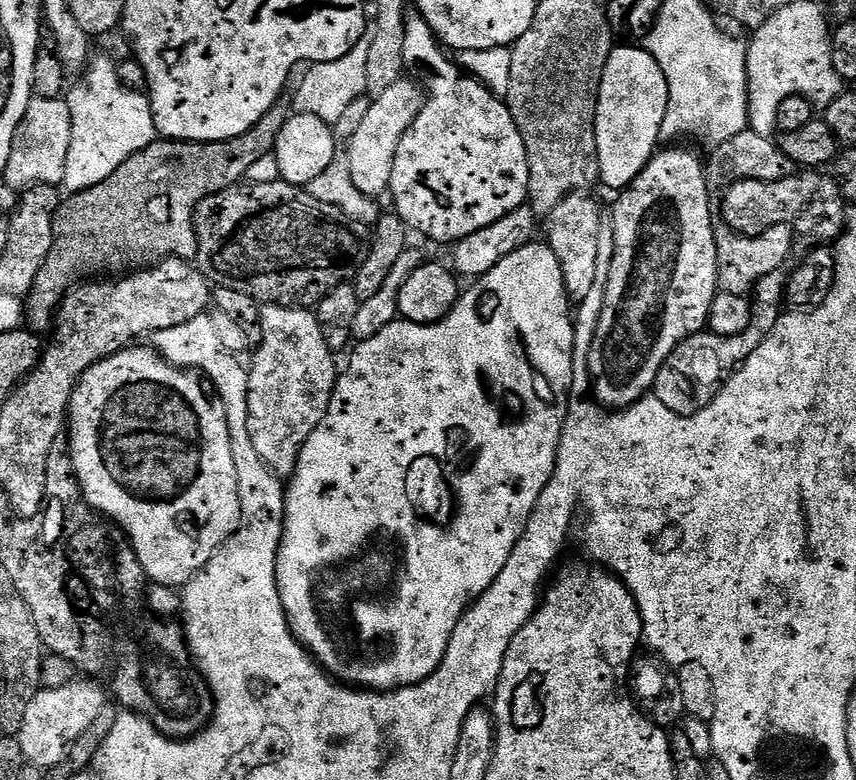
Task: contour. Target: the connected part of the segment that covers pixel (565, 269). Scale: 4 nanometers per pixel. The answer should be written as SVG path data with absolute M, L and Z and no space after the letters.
M570 194L555 205L548 216L549 232L546 242L555 252L558 268L562 270L562 278L567 292L581 300L591 291L598 269L598 247L600 239L600 210L590 198Z

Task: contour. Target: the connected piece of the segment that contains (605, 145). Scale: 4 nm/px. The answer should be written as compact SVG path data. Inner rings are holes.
M643 47L616 48L599 69L594 111L590 116L590 140L596 143L596 172L608 188L625 189L653 155L652 139L658 136L656 80L658 84L654 61Z

